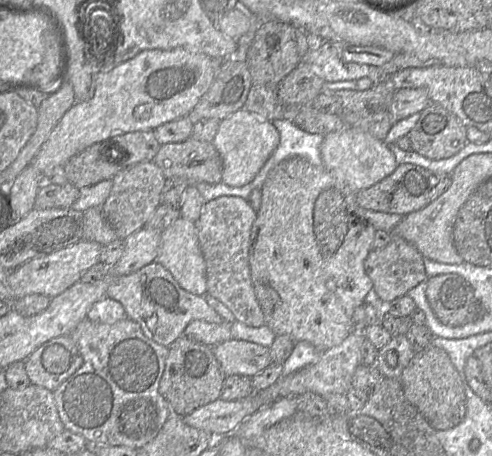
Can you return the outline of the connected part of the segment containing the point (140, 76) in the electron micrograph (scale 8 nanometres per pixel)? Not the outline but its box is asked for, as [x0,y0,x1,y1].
[32,47,223,174]

